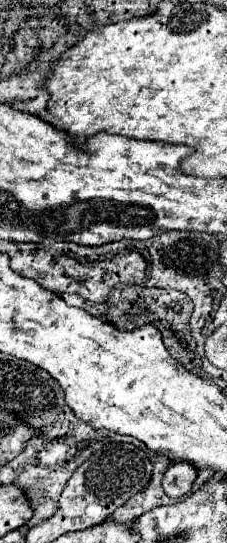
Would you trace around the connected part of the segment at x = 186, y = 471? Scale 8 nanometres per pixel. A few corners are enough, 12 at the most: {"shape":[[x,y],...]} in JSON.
{"shape":[[176,462],[164,476],[164,492],[182,498],[190,492],[198,470]]}

